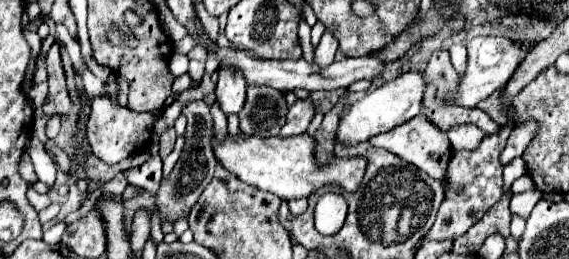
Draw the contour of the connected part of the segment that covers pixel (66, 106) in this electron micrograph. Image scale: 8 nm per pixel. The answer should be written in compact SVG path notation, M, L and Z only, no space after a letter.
M53 43L51 51L47 53L47 71L49 71L49 97L45 101L45 105L41 107L39 113L47 113L47 115L63 115L73 107L73 101L69 97L67 91L67 83L65 83L65 71L63 71L63 63L61 63L61 55L59 55L59 45Z

